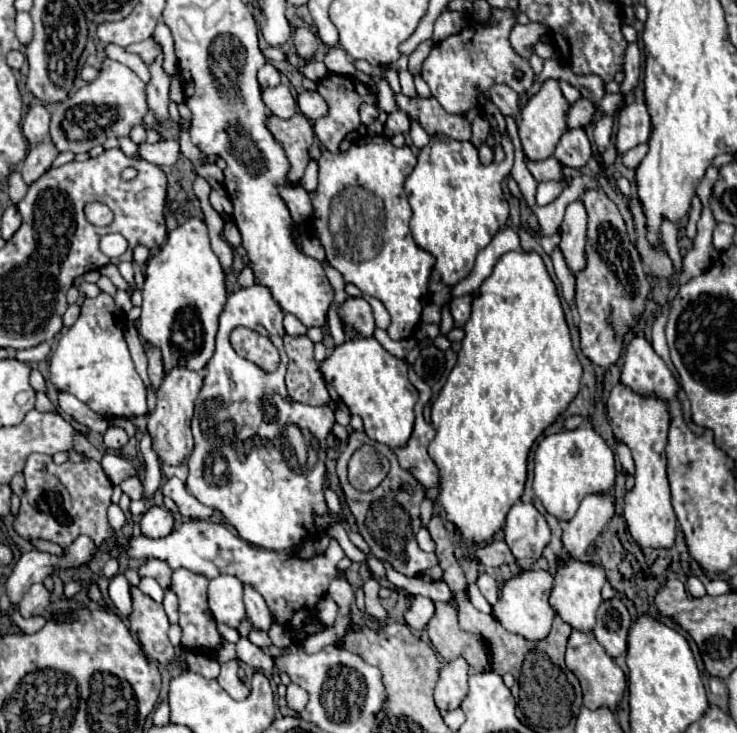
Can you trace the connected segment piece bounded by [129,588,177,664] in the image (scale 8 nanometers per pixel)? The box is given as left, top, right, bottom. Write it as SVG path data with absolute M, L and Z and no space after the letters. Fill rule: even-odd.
M131 588L133 614L129 616L129 626L137 634L143 652L157 660L159 664L175 662L175 646L169 642L169 620L163 604L153 602L149 596L141 594L139 588Z

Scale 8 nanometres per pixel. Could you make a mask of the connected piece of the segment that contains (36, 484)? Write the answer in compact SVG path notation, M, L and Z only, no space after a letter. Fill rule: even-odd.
M31 454L25 462L25 488L21 494L21 506L13 520L13 528L25 540L49 540L61 548L69 548L77 536L89 536L95 546L101 546L113 538L113 528L107 520L107 508L111 504L111 480L103 472L101 464L93 458L83 462L65 462L57 466L47 454Z

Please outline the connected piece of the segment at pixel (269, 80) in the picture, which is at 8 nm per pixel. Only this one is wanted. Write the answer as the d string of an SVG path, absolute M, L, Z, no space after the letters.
M265 62L265 66L259 70L259 84L261 86L277 86L279 78L281 78L279 70L271 62Z

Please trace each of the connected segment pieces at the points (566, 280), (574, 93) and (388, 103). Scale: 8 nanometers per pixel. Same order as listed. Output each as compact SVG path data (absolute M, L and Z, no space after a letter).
M555 248L555 250L553 250L551 260L553 260L553 266L555 266L557 280L561 282L563 298L567 300L569 308L571 308L571 310L575 310L575 280L573 280L573 274L569 272L569 268L565 266L565 260L563 260L563 256L561 256L559 248Z
M559 80L559 85L564 97L570 105L573 105L581 97L579 90L570 84Z
M377 80L375 82L377 88L377 98L379 98L379 110L391 114L397 110L397 102L395 102L395 92L391 90L391 86L387 84L387 80Z

